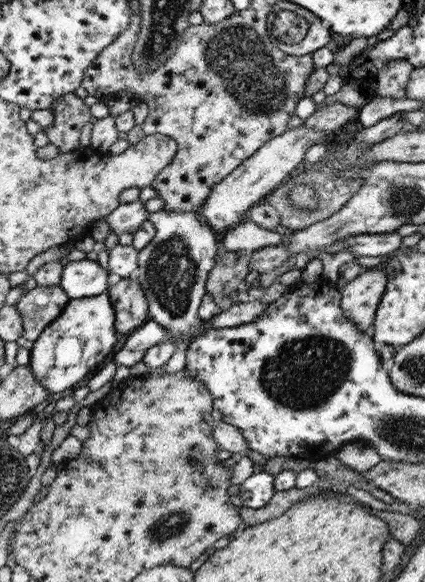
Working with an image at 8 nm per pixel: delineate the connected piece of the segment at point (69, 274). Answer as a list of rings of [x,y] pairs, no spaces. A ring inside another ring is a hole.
[[[92,255],[62,267],[61,289],[70,299],[105,294],[114,276],[104,269]]]

